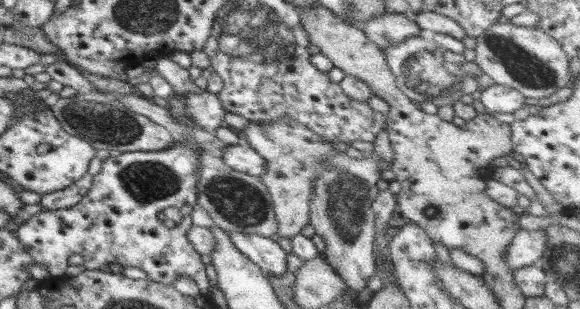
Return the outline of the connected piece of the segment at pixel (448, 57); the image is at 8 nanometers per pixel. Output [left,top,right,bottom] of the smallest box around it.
[383,36,480,108]

